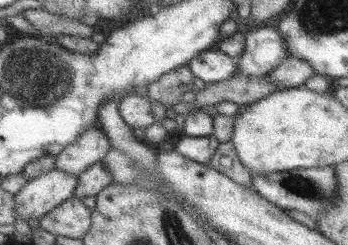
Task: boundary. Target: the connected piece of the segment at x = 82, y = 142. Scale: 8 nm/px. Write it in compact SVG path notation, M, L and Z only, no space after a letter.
M94 126L87 131L83 131L74 143L65 147L55 156L53 168L65 172L65 174L79 176L86 167L99 162L101 157L105 157L107 151L111 148L103 131Z

